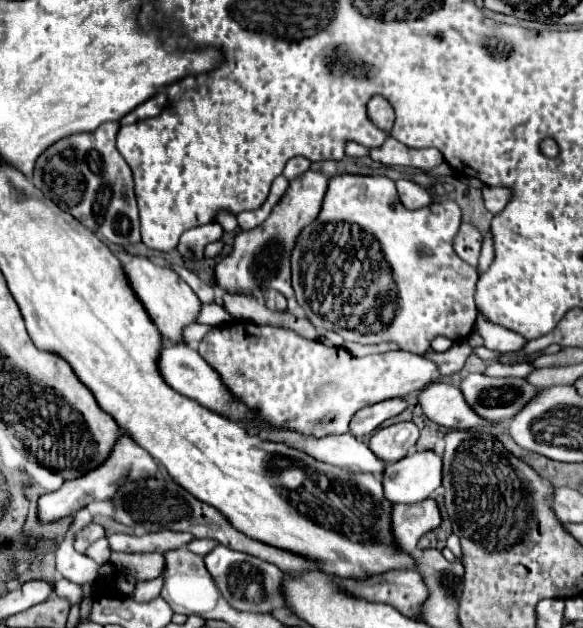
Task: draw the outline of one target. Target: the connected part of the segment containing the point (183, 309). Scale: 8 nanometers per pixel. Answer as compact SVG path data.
M133 257L123 263L127 269L127 277L131 277L131 285L135 285L135 293L139 293L143 305L147 305L151 317L155 317L155 325L159 325L159 331L163 337L167 337L173 343L183 343L183 331L187 325L197 323L197 313L201 311L201 299L195 295L195 291L169 267L159 267L147 257Z

